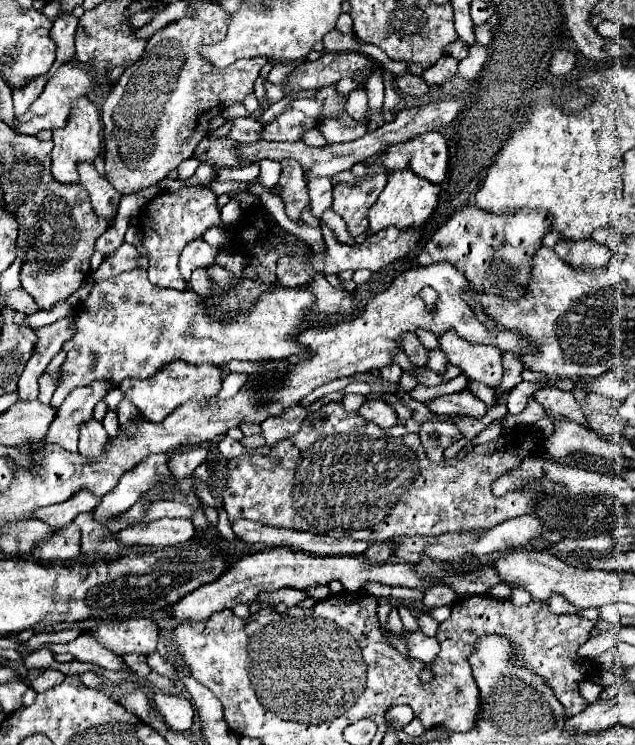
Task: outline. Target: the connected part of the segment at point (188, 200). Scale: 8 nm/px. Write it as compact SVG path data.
M201 185L197 187L183 187L177 193L159 193L149 205L141 211L141 229L143 229L143 247L149 251L149 281L159 287L171 287L183 291L187 283L179 273L179 255L183 247L199 239L205 229L213 225L221 225L219 221L219 205L217 195Z

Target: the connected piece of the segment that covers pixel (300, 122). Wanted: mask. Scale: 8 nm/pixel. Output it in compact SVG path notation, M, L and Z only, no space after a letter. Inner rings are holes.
M289 109L281 113L275 121L267 123L263 129L263 139L265 141L299 141L307 131L315 129L319 121L307 117L301 111Z

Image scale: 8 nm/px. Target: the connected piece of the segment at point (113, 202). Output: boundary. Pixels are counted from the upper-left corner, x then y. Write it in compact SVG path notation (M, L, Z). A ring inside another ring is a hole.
M81 163L77 169L79 169L79 181L83 189L89 193L95 215L113 221L119 209L121 193L115 191L115 187L105 177L101 177L93 165Z

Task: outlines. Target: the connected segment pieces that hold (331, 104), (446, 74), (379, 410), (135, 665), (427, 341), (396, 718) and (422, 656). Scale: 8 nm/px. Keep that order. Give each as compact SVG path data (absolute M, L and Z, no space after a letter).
M327 85L321 87L313 99L321 101L321 111L319 111L319 119L327 119L327 117L343 117L345 115L345 95L337 91L335 85Z
M443 56L421 76L429 85L441 85L456 74L459 60L450 56Z
M369 399L361 409L359 415L363 415L365 419L373 421L375 425L379 425L381 429L389 429L393 425L397 425L397 413L393 411L391 405L383 403L383 401L373 401Z
M129 653L129 655L123 655L123 659L125 659L125 663L127 663L127 667L129 667L131 671L135 671L135 673L139 673L141 677L145 677L145 675L147 675L147 673L151 671L143 655L137 655L137 653Z
M418 329L415 333L426 349L433 350L439 348L439 343L433 333L423 329Z
M397 705L387 711L387 723L395 723L399 729L403 729L409 721L413 721L413 717L415 713L409 705Z
M421 631L407 633L405 641L409 643L409 655L413 659L419 659L423 663L431 663L439 655L439 641L435 637L423 635Z

